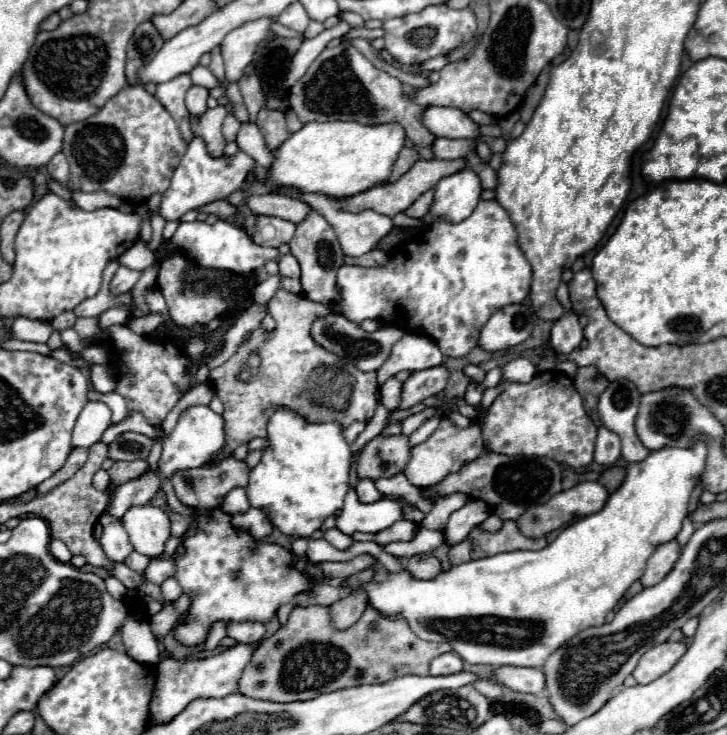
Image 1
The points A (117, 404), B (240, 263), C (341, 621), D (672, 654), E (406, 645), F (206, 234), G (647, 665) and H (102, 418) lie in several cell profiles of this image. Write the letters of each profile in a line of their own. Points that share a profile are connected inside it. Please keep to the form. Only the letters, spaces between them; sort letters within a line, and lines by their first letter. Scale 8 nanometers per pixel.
A
B F
C
D G
E
H

